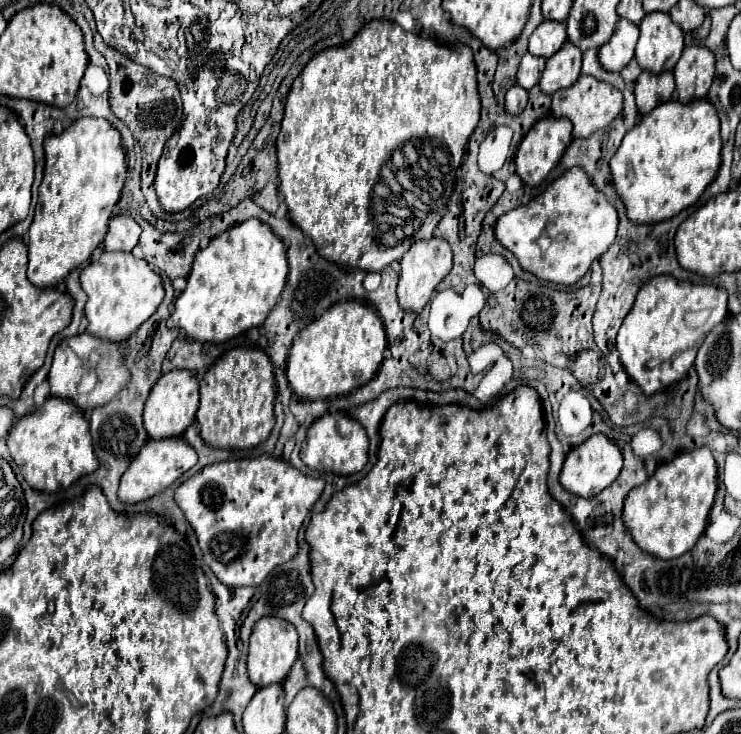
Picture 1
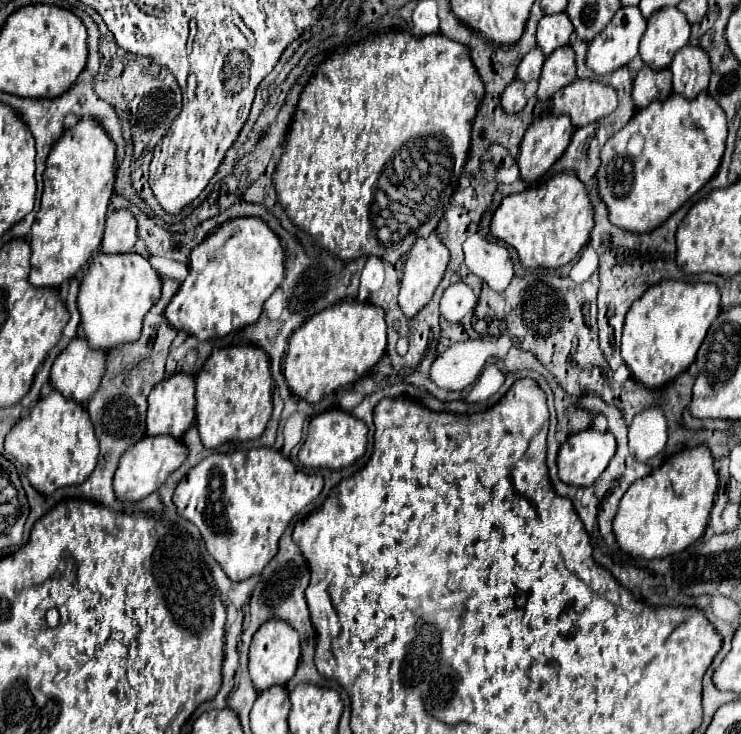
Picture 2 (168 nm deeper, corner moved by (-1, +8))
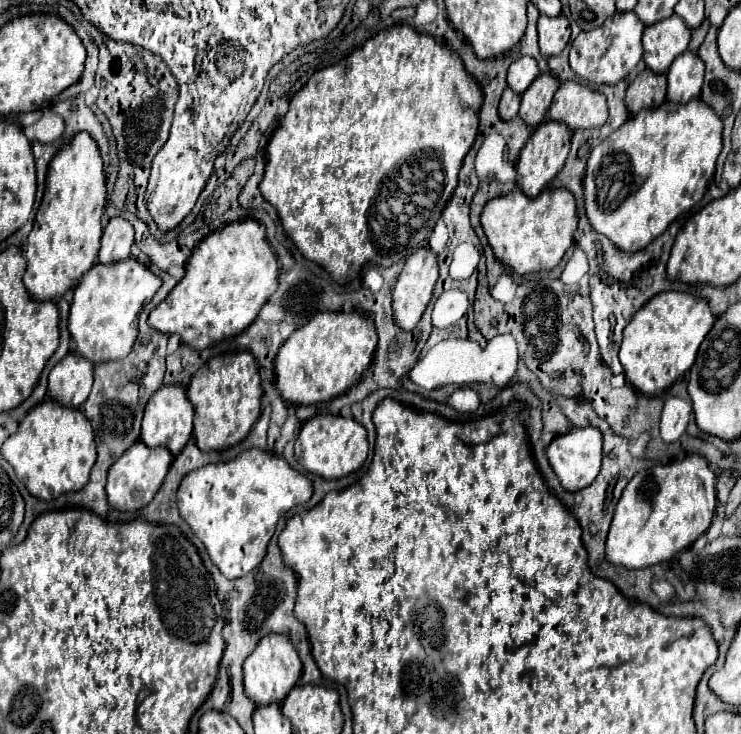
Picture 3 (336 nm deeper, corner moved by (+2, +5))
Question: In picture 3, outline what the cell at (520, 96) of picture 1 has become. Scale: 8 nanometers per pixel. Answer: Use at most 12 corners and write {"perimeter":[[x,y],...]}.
{"perimeter":[[506,88],[500,98],[502,120],[512,120],[520,110],[520,94]]}

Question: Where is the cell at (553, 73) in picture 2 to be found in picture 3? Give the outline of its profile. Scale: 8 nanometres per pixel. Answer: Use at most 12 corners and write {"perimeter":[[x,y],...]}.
{"perimeter":[[540,74],[522,96],[520,118],[530,126],[546,120],[560,80]]}

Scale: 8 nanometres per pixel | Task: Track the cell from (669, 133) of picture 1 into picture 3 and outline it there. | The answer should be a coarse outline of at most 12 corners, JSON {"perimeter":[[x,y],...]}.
{"perimeter":[[638,112],[588,158],[592,228],[642,250],[702,200],[722,120]]}

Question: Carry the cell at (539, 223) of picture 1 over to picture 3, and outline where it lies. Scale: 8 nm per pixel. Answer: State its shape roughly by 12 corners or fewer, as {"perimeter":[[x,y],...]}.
{"perimeter":[[566,188],[494,198],[482,228],[518,274],[552,270],[574,246]]}

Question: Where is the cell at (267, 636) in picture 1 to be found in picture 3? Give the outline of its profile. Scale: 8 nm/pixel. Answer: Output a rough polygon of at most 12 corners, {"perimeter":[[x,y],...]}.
{"perimeter":[[270,632],[244,660],[246,694],[282,702],[302,674],[296,648]]}

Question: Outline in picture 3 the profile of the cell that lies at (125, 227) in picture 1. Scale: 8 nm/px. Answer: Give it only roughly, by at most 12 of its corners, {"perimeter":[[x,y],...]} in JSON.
{"perimeter":[[110,218],[98,260],[114,264],[130,258],[134,228],[124,218]]}

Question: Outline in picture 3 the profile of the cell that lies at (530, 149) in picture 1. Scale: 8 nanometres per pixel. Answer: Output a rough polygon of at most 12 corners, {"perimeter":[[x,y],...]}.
{"perimeter":[[544,120],[516,162],[530,198],[562,170],[570,152],[566,124]]}

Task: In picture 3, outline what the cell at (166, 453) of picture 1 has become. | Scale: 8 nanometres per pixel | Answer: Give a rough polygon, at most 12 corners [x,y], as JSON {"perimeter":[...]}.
{"perimeter":[[132,444],[108,470],[112,508],[144,508],[172,464],[168,448]]}

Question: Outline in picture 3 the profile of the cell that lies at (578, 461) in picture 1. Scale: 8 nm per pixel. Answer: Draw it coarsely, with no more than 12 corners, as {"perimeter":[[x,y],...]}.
{"perimeter":[[598,428],[556,436],[548,460],[560,484],[578,492],[602,464]]}

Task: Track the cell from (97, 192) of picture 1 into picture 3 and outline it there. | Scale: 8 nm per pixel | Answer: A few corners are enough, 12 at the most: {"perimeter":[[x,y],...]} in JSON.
{"perimeter":[[78,132],[52,158],[24,286],[56,300],[92,268],[104,160]]}

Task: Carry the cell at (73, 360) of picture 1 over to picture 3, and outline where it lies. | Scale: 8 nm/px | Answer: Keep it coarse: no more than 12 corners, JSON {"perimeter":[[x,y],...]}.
{"perimeter":[[66,354],[48,374],[48,394],[70,408],[86,402],[94,364]]}

